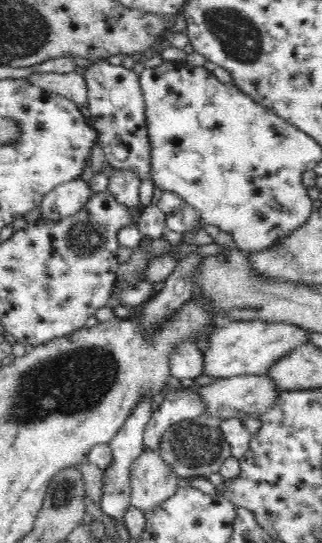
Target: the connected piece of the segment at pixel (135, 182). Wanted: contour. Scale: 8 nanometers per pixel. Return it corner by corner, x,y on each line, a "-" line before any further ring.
111,170
106,191
119,205
132,211
141,205
139,185
141,185
141,180
132,171

